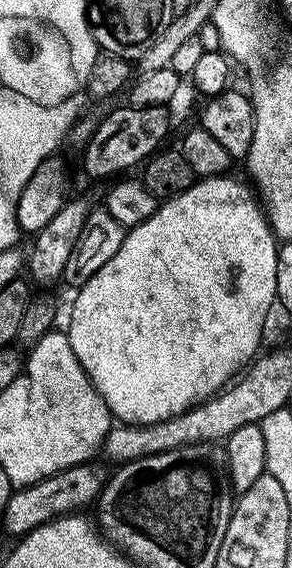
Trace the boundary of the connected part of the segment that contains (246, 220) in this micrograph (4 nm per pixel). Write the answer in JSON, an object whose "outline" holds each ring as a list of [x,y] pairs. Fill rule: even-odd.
{"outline":[[[218,182],[195,184],[184,196],[169,199],[151,222],[131,229],[120,252],[116,252],[116,256],[112,256],[112,260],[108,260],[108,264],[104,264],[104,268],[100,268],[92,276],[92,280],[88,280],[85,286],[77,291],[78,299],[70,310],[68,341],[72,356],[76,364],[80,364],[80,372],[84,372],[88,384],[94,389],[98,404],[111,427],[151,427],[152,424],[167,423],[176,416],[199,410],[201,406],[213,402],[220,391],[228,388],[228,384],[232,384],[236,376],[244,372],[244,368],[260,348],[258,337],[261,336],[262,325],[266,322],[266,305],[272,302],[274,292],[276,243],[263,225],[262,218],[255,211],[253,214],[248,207],[234,202],[233,196],[220,187]]]}

